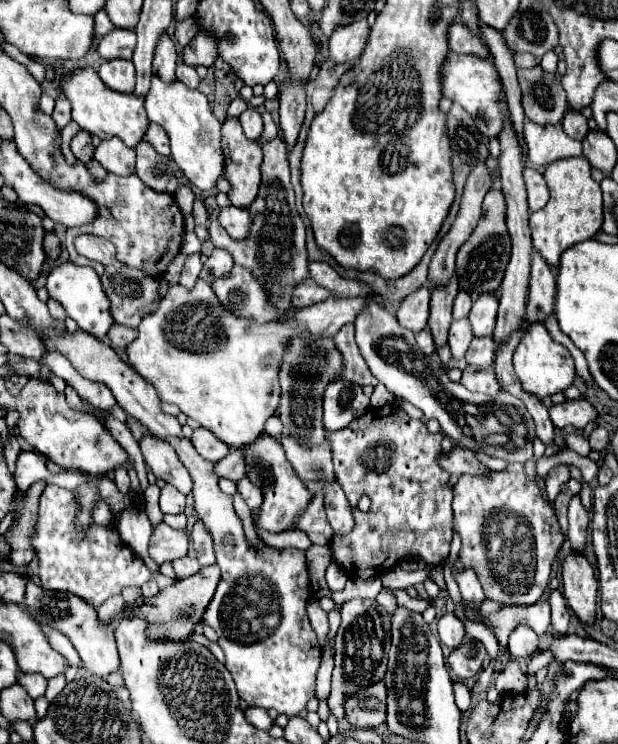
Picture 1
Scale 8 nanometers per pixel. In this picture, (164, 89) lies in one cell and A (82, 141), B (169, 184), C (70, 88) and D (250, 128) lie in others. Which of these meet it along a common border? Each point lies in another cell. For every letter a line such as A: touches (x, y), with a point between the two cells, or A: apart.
A: apart
B: touches (173, 160)
C: touches (145, 110)
D: apart

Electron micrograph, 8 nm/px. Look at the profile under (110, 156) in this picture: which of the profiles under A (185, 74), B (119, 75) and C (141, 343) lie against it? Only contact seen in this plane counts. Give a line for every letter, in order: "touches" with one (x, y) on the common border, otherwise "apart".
A: apart
B: apart
C: apart

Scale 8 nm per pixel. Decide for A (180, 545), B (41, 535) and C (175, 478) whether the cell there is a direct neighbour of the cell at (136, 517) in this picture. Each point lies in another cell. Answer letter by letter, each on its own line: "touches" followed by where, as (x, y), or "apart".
A: touches (147, 549)
B: touches (133, 551)
C: apart

